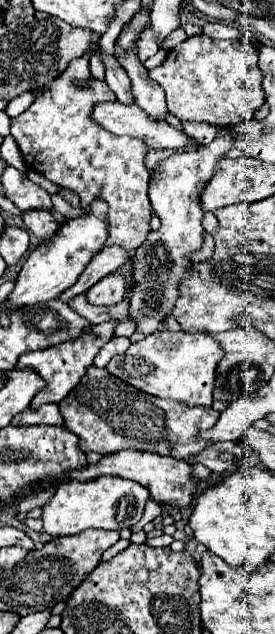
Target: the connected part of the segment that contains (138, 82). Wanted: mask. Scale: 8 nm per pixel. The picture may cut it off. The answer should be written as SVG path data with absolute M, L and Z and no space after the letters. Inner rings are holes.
M134 49L134 55L122 55L120 63L132 81L136 105L142 111L146 111L150 119L166 121L166 117L170 113L168 105L166 105L166 95L164 95L162 87L158 87L158 83L150 81L146 67L136 57L136 49Z

